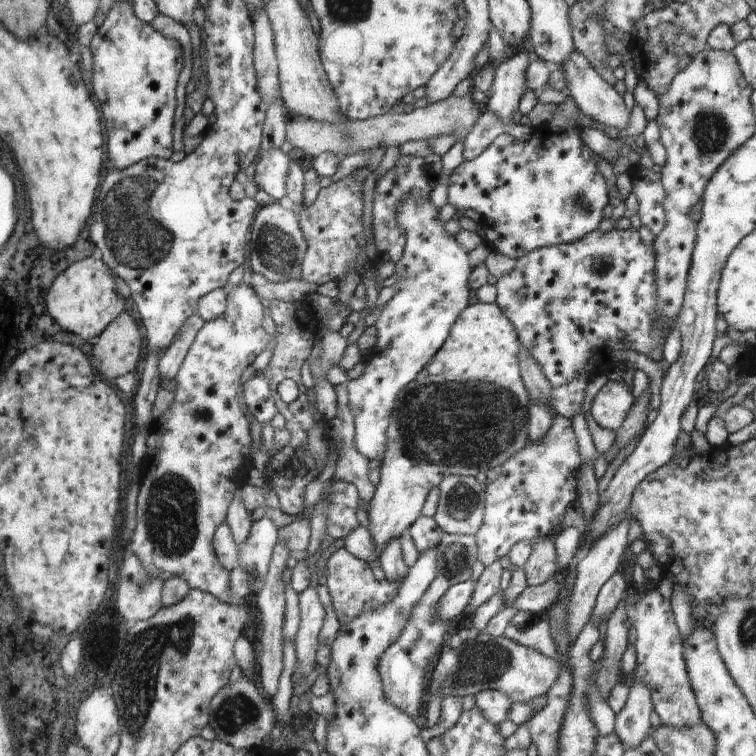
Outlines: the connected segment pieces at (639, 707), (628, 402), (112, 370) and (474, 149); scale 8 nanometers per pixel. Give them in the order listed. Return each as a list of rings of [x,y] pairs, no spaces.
[[[635,681],[629,689],[626,704],[615,714],[615,733],[626,748],[635,749],[653,729],[649,719],[653,702],[644,683]]]
[[[608,381],[592,401],[591,415],[602,427],[616,432],[635,403],[632,390],[622,381]]]
[[[124,310],[93,341],[93,363],[102,378],[114,380],[136,370],[136,364],[144,357],[145,350],[145,341],[140,337],[140,328],[136,324]]]
[[[482,110],[473,129],[465,136],[463,159],[465,161],[475,159],[502,133],[508,133],[520,140],[528,140],[528,138],[532,137],[533,128],[524,129],[520,124],[518,125],[514,122],[510,125],[503,125],[499,121],[499,117],[494,116],[494,113]]]

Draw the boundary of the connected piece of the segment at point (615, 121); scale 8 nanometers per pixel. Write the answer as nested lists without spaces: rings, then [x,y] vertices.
[[[576,50],[572,51],[561,64],[561,70],[567,84],[565,91],[574,99],[582,114],[619,131],[627,127],[631,112],[626,108],[623,96],[618,95],[613,85],[607,83],[582,54]]]

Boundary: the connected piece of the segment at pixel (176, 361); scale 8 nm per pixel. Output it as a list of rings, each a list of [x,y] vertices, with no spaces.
[[[197,313],[189,316],[179,334],[172,341],[170,347],[159,358],[158,372],[162,380],[174,380],[178,374],[180,365],[200,328],[204,326],[204,320]]]

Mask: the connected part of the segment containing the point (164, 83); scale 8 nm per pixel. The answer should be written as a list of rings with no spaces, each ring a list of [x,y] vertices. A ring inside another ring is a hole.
[[[114,2],[89,48],[93,58],[89,79],[101,102],[110,162],[116,168],[128,168],[149,156],[170,159],[174,152],[172,127],[176,85],[184,64],[180,43],[138,20],[132,4]]]

